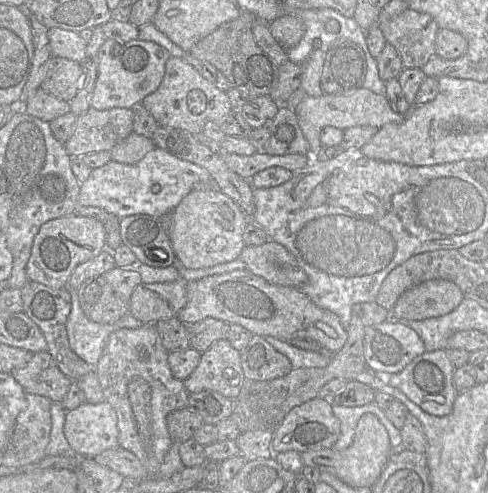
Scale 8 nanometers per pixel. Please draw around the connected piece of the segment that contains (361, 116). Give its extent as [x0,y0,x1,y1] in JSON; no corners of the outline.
[295,87,406,160]

